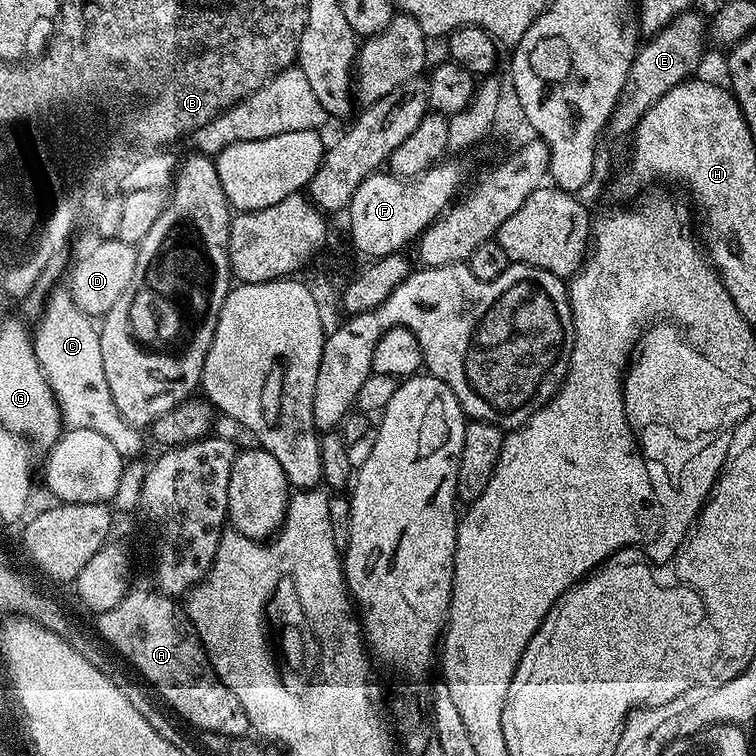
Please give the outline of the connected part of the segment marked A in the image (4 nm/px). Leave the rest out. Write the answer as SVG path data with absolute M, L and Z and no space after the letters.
M130 590L118 606L99 613L95 617L99 639L116 656L129 660L186 723L201 728L204 734L247 737L252 726L250 718L246 718L242 702L234 698L213 670L185 605L159 590L151 591Z

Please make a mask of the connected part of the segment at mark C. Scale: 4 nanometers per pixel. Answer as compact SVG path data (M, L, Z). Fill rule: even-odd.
M58 283L47 293L40 318L37 328L32 332L35 355L56 396L63 423L74 429L97 431L98 434L109 439L114 450L118 451L125 460L138 457L144 448L143 433L126 423L114 405L114 398L111 397L110 386L107 385L106 372L102 365L99 329L91 317L78 309L73 300L71 287L67 283Z

